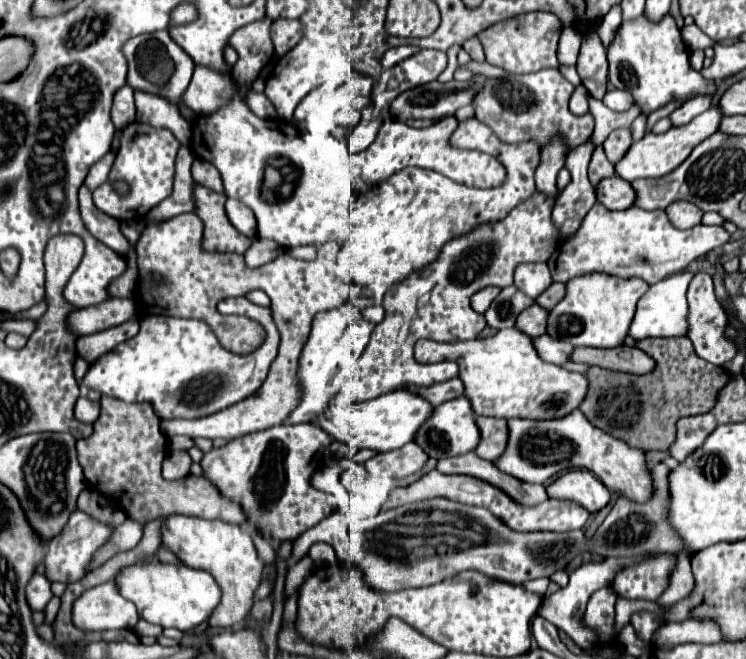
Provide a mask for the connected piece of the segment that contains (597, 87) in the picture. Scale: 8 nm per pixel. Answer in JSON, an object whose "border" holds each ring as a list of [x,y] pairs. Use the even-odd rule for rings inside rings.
{"border":[[[598,33],[584,37],[576,69],[590,95],[594,99],[602,99],[608,83],[608,61]]]}

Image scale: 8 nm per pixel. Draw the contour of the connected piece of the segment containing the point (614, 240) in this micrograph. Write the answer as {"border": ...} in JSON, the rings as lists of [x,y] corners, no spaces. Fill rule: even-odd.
{"border":[[[596,203],[584,217],[580,229],[558,247],[552,279],[566,283],[572,277],[590,271],[604,271],[618,277],[636,275],[654,285],[672,273],[684,271],[690,261],[706,255],[716,247],[722,247],[728,241],[730,233],[724,227],[700,223],[692,229],[680,231],[670,225],[666,211],[646,211],[640,207],[610,211]]]}

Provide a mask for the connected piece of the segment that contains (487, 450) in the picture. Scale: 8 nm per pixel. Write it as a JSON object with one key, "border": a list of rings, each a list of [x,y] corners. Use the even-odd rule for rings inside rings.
{"border":[[[476,417],[480,425],[480,447],[476,447],[476,455],[488,459],[488,461],[498,461],[502,451],[508,445],[508,423],[504,419],[492,419],[492,417]]]}

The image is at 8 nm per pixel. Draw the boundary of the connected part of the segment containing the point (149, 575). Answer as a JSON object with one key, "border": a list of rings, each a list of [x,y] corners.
{"border":[[[152,563],[152,567],[132,565],[116,577],[116,583],[120,583],[120,595],[138,607],[142,619],[160,627],[176,627],[180,631],[190,631],[204,623],[222,599],[220,585],[210,573],[186,567],[182,563]]]}

